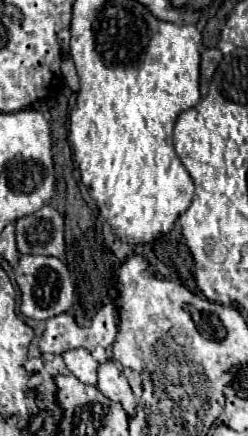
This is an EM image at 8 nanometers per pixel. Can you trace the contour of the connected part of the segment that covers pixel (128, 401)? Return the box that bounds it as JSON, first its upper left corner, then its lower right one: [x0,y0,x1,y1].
[97,362,137,416]

